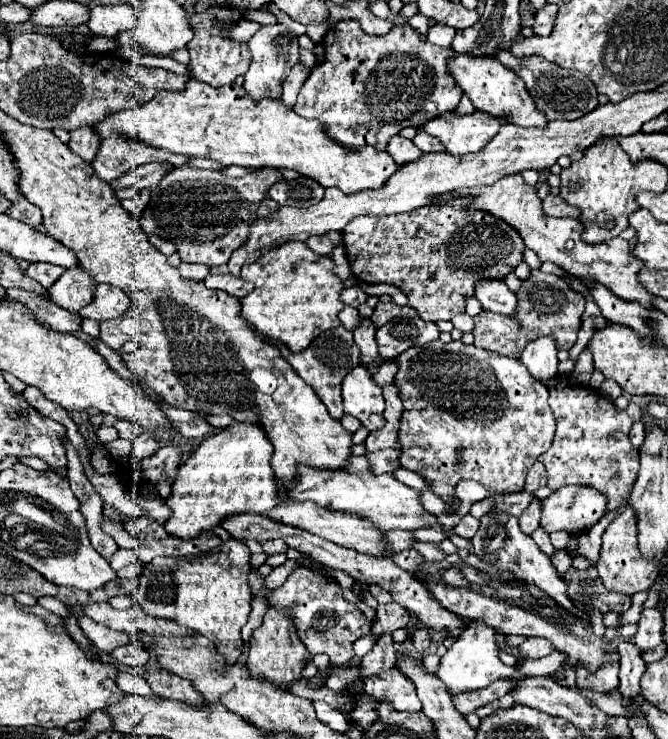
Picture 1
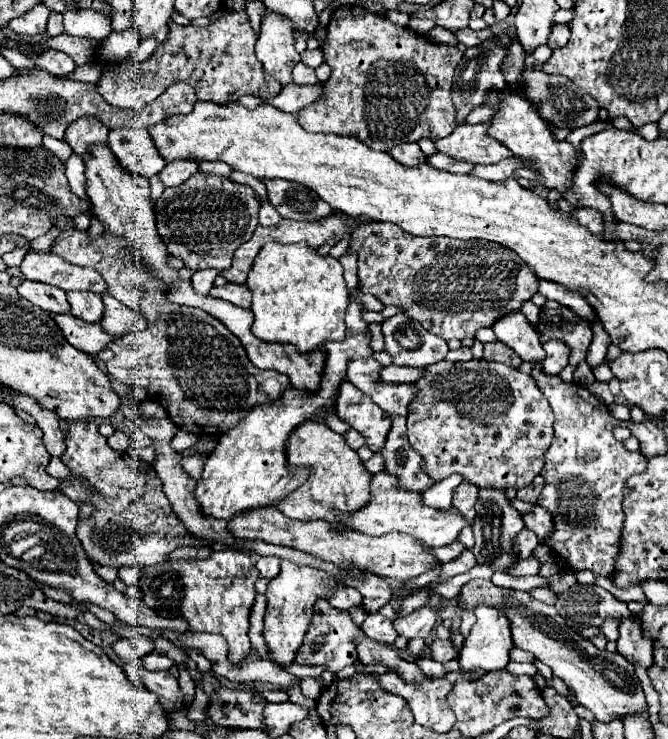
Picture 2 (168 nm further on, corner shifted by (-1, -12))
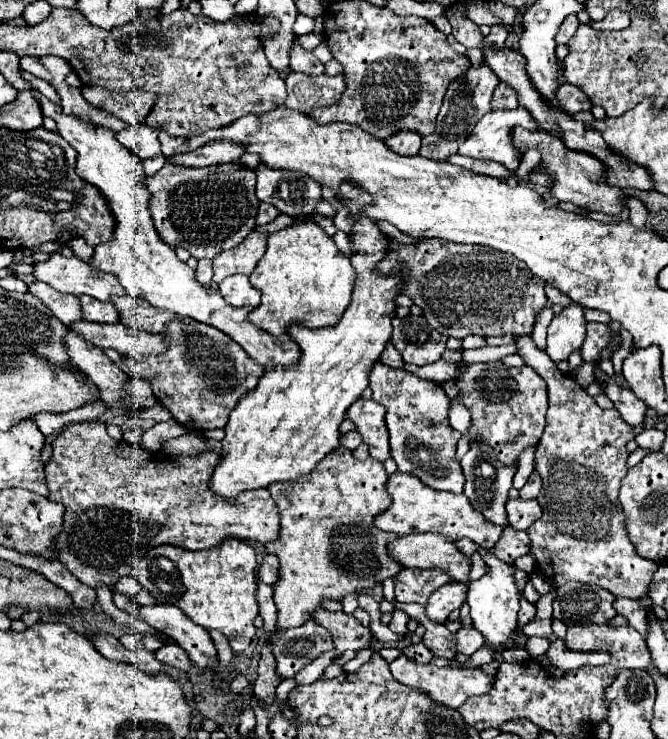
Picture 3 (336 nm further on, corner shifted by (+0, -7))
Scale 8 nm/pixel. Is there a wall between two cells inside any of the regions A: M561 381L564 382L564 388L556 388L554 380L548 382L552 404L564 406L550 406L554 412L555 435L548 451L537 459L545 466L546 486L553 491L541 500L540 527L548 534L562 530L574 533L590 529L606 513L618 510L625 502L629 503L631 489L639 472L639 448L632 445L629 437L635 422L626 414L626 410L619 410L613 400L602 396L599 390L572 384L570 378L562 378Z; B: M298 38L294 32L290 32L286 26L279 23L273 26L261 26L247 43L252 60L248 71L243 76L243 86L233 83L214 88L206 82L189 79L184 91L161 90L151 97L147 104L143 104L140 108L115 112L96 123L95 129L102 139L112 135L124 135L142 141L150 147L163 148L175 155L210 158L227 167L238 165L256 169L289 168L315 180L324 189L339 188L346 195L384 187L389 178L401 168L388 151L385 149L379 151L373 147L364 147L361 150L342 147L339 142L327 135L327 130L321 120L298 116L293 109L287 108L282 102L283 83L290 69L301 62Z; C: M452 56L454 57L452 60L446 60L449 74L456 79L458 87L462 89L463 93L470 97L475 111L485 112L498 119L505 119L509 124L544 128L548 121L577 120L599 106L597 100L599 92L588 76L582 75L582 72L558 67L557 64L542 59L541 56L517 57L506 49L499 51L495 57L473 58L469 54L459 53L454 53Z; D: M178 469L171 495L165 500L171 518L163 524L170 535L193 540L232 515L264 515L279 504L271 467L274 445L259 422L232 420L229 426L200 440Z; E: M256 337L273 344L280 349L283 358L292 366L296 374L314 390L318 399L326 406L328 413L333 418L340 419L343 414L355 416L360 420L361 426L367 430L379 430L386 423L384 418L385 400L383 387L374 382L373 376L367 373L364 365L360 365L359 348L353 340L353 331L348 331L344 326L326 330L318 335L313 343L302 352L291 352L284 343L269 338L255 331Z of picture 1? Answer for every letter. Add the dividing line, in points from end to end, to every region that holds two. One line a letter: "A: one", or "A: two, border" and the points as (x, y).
A: two, border (553, 491), (566, 484), (592, 487), (604, 496), (607, 512)
B: two, border (243, 86), (254, 99), (280, 99)
C: two, border (495, 58), (509, 67), (522, 80), (535, 105), (548, 120)
D: one
E: two, border (359, 365), (356, 365), (341, 381), (340, 394), (342, 410), (345, 413)

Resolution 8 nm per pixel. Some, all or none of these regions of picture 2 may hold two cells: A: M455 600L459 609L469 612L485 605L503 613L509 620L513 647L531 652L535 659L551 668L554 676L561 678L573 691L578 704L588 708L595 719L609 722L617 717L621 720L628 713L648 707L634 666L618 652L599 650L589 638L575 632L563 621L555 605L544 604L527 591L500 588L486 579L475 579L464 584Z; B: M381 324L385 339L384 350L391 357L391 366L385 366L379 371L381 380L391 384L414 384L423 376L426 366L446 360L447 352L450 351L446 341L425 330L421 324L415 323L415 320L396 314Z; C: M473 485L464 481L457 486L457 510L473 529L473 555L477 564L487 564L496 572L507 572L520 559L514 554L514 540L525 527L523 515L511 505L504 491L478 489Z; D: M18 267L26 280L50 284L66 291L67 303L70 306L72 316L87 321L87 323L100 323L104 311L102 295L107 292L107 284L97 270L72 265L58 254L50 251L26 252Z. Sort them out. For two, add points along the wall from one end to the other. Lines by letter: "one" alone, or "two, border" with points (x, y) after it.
A: one
B: two, border (391, 365), (408, 366), (424, 368)
C: two, border (478, 489), (474, 504), (475, 516), (473, 524)
D: two, border (66, 292), (70, 290), (90, 290), (101, 295)

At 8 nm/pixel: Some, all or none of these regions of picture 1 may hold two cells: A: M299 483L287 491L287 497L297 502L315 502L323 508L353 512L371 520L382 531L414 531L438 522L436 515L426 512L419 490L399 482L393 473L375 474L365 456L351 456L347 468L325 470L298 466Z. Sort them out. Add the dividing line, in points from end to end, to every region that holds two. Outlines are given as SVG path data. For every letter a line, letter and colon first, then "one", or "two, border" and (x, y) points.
A: one

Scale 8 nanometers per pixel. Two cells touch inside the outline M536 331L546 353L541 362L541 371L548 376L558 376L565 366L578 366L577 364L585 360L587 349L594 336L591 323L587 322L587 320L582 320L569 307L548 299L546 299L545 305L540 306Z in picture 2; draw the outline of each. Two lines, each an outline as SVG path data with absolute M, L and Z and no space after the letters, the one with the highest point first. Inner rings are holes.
M548 299L545 305L540 306L536 331L541 343L557 340L568 346L570 366L578 366L577 364L585 360L594 336L591 323L582 320L569 307Z
M550 340L542 343L546 353L541 362L541 371L544 375L558 376L563 368L568 365L570 351L565 343L557 340Z

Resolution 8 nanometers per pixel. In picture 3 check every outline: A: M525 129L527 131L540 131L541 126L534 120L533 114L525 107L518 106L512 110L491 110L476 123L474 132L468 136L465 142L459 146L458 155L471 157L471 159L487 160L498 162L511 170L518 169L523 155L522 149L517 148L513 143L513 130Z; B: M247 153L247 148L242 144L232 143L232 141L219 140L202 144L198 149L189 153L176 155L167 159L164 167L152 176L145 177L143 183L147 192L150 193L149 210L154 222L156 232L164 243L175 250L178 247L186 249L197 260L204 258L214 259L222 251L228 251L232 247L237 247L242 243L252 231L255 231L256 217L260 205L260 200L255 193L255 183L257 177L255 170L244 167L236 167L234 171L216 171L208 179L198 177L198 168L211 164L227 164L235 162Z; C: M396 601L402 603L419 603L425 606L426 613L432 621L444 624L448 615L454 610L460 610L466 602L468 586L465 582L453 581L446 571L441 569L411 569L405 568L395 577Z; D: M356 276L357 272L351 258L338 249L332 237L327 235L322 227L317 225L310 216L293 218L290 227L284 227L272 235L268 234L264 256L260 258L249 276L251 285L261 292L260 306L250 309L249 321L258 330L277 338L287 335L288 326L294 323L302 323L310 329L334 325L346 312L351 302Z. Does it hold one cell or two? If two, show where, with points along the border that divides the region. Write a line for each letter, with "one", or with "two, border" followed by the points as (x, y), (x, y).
A: one
B: two, border (167, 162), (171, 161), (185, 166), (198, 167)
C: two, border (451, 580), (438, 587), (427, 598), (426, 606)
D: one

